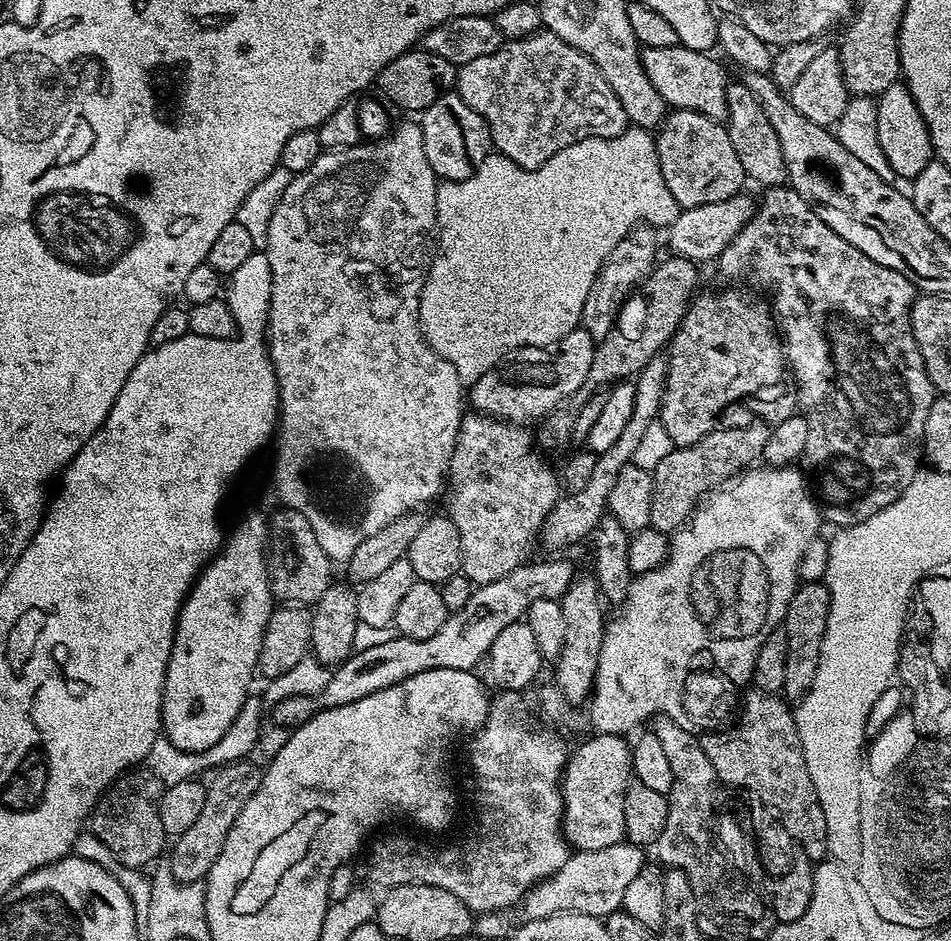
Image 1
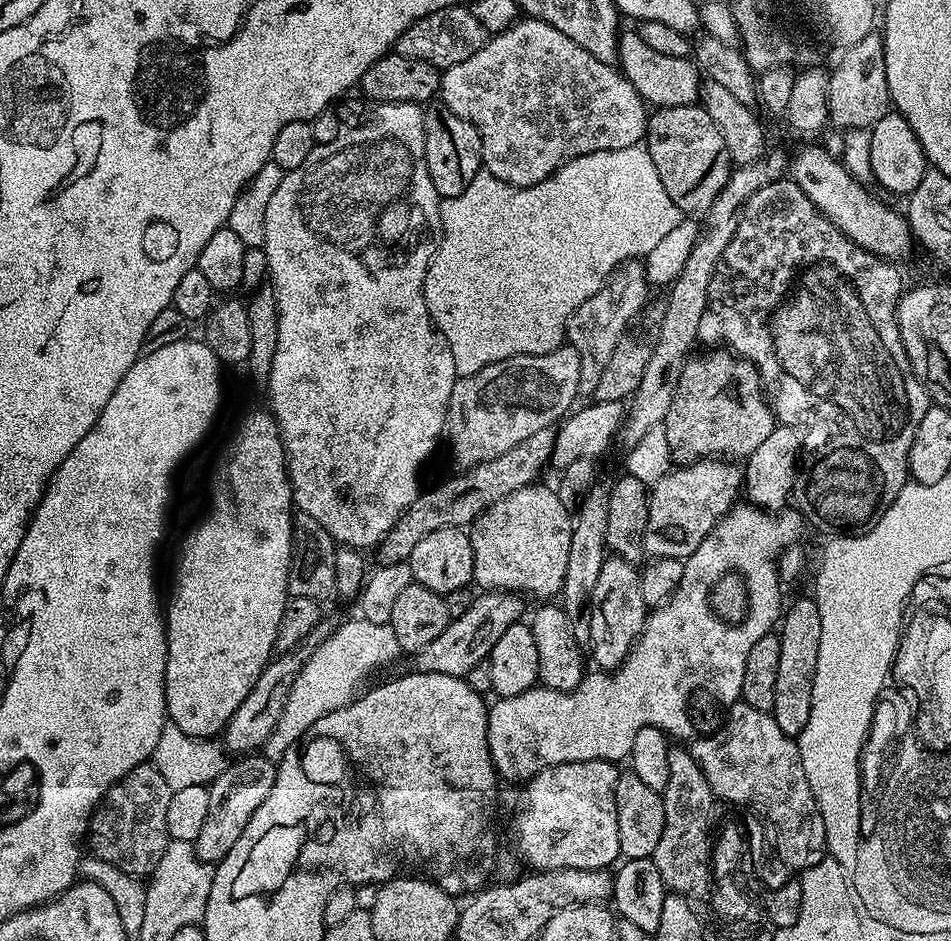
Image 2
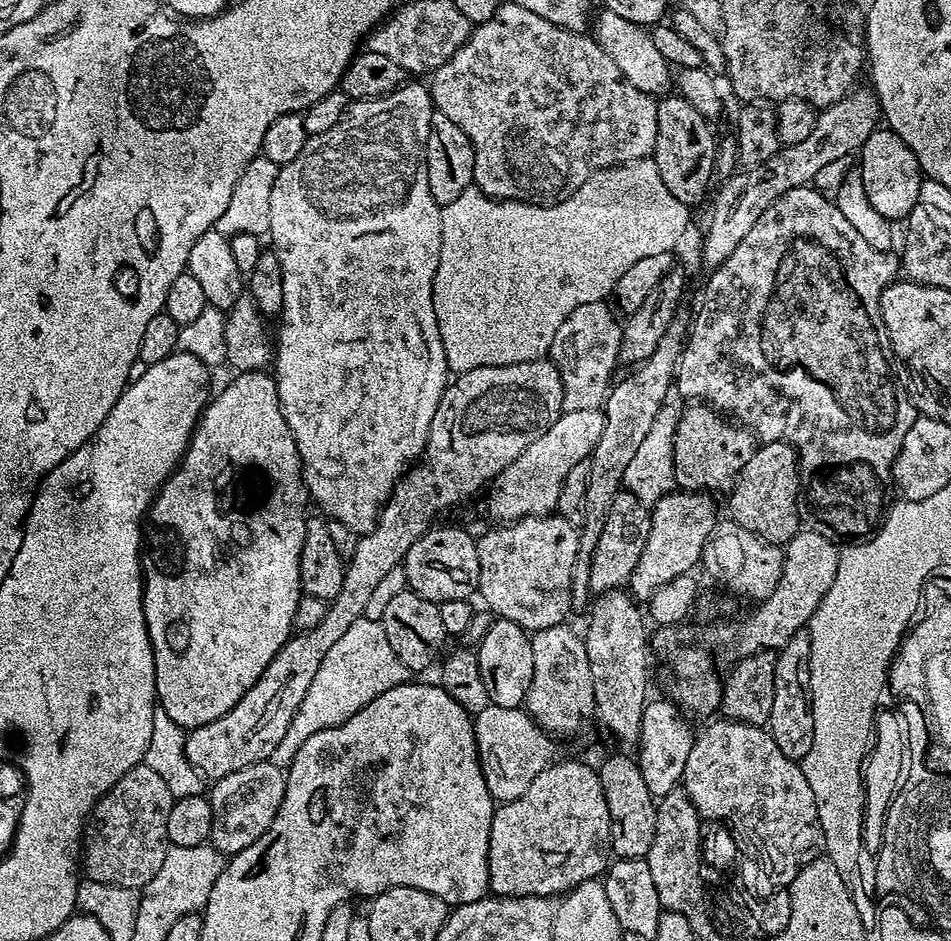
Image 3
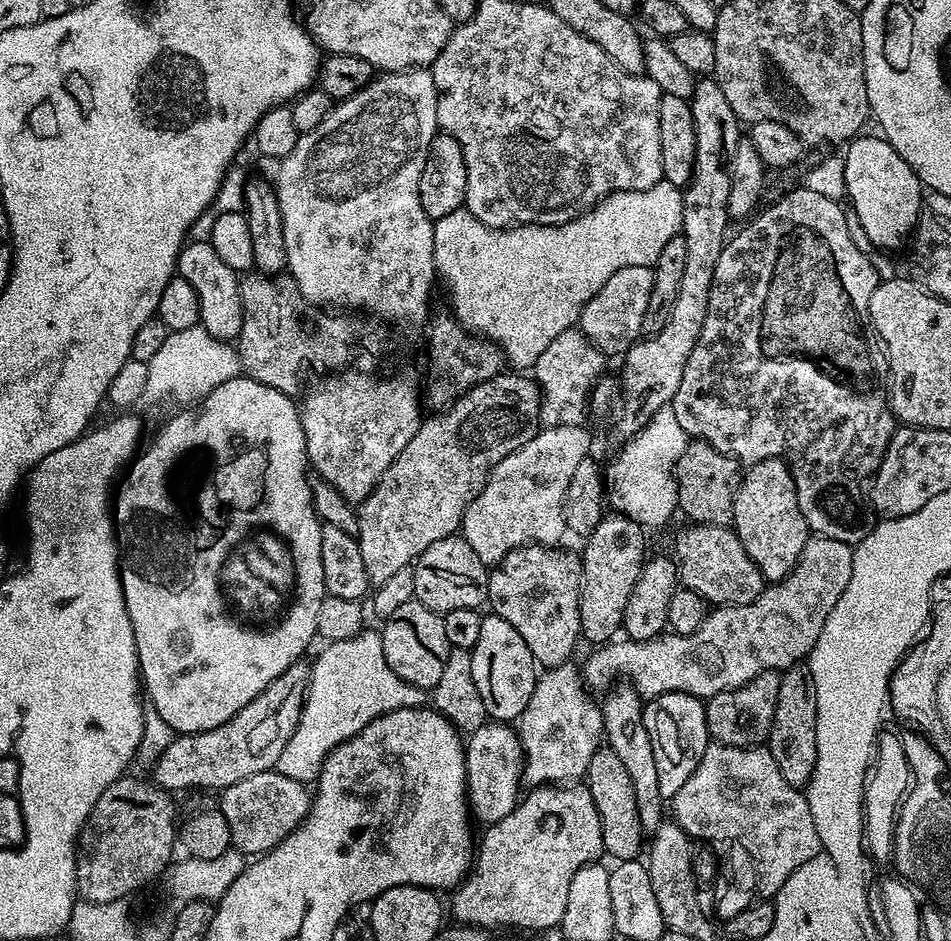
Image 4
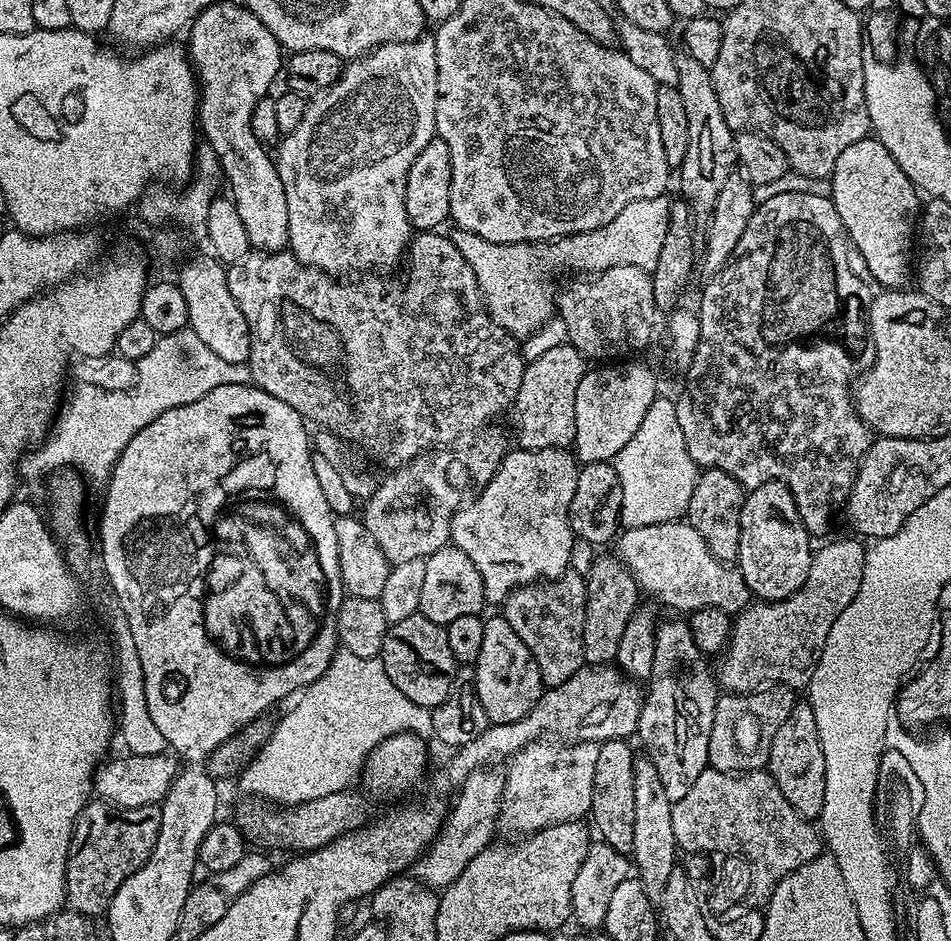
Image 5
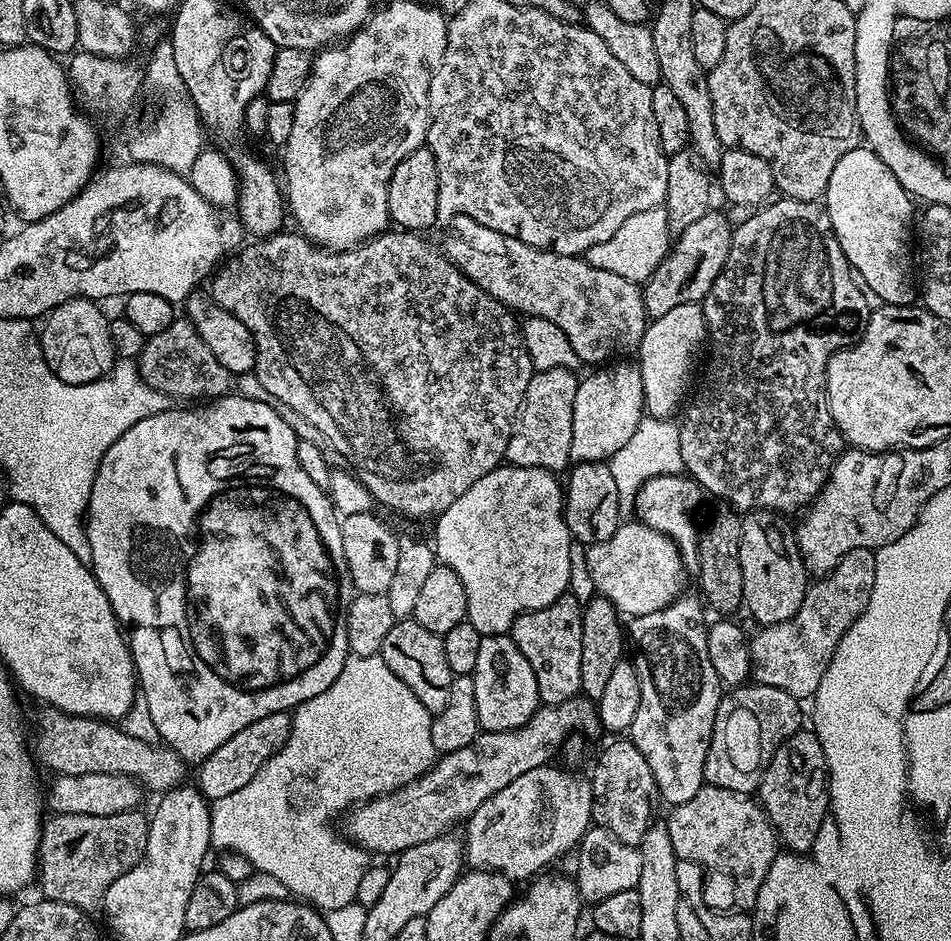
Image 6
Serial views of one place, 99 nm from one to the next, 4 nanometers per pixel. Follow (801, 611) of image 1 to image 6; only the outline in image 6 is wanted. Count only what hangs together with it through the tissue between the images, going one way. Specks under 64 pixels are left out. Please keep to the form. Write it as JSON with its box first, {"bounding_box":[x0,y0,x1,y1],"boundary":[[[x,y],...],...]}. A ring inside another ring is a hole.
{"bounding_box":[758,730,830,854],"boundary":[[[801,730],[790,738],[786,738],[770,758],[760,777],[758,785],[758,800],[772,825],[776,827],[779,843],[784,844],[789,853],[808,854],[814,846],[814,838],[818,838],[818,830],[822,830],[822,822],[829,815],[830,801],[828,799],[828,765],[824,762],[822,742],[818,742],[815,731]]]}

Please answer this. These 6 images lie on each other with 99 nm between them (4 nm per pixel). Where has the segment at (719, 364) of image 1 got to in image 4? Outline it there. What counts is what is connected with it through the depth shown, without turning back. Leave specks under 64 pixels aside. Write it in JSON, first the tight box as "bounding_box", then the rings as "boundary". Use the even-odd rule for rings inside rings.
{"bounding_box":[677,439,744,525],"boundary":[[[693,439],[680,459],[677,473],[680,483],[678,508],[689,516],[693,525],[731,525],[734,514],[734,498],[744,480],[744,472],[739,460],[734,456],[724,456],[704,440]]]}

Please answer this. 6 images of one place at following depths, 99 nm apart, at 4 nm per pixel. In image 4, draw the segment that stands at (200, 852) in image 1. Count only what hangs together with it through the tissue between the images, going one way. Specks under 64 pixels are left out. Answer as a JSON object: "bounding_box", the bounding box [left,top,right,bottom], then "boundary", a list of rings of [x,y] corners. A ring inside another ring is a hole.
{"bounding_box":[218,770,312,858],"boundary":[[[273,770],[250,774],[250,778],[242,778],[242,782],[234,782],[234,786],[223,789],[219,793],[218,807],[230,828],[232,847],[243,852],[245,857],[255,858],[278,846],[278,842],[285,840],[308,816],[312,796],[309,789],[307,792],[304,788],[307,787],[301,781]]]}

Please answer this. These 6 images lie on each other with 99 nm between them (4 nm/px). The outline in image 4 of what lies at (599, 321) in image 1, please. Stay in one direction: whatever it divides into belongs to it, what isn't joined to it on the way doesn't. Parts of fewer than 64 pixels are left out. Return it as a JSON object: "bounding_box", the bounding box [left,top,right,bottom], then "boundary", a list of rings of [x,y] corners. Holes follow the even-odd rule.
{"bounding_box":[534,327,606,427],"boundary":[[[579,327],[567,328],[546,351],[538,357],[534,366],[534,379],[540,386],[540,422],[543,427],[583,425],[590,416],[589,396],[592,388],[605,375],[606,357],[595,344],[585,338]]]}

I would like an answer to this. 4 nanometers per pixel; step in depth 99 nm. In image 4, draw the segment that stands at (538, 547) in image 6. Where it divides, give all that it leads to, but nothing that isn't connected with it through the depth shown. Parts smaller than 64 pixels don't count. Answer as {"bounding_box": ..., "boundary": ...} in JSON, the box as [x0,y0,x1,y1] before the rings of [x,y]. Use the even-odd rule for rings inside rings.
{"bounding_box":[462,424,592,566],"boundary":[[[575,424],[574,426],[554,426],[553,428],[541,427],[534,438],[530,438],[530,442],[526,442],[526,446],[522,446],[518,450],[514,450],[514,454],[510,454],[506,458],[502,458],[502,462],[492,471],[492,477],[486,482],[486,486],[478,494],[478,498],[474,498],[474,502],[470,502],[470,506],[464,512],[462,521],[462,535],[466,542],[470,542],[470,546],[474,546],[474,554],[478,554],[478,558],[482,558],[485,566],[497,565],[503,561],[507,552],[512,552],[516,548],[522,548],[526,544],[542,544],[545,546],[556,546],[561,543],[560,540],[566,536],[564,527],[564,499],[566,498],[566,490],[570,486],[570,480],[574,478],[574,472],[578,470],[578,466],[583,460],[589,459],[590,452],[588,447],[591,446],[592,440],[588,437],[587,427]]]}

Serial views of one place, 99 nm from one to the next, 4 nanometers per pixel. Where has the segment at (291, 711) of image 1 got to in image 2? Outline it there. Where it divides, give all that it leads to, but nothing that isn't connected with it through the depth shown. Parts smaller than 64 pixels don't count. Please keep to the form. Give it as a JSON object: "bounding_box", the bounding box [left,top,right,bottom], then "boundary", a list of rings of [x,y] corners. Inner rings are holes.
{"bounding_box":[415,591,524,677],"boundary":[[[481,591],[462,618],[449,620],[446,630],[442,630],[442,634],[438,634],[430,646],[415,653],[415,671],[467,677],[474,666],[487,660],[494,642],[498,642],[498,638],[502,638],[502,634],[506,634],[506,630],[510,630],[510,626],[523,617],[520,615],[524,612],[524,604],[520,600],[523,599],[515,592]]]}

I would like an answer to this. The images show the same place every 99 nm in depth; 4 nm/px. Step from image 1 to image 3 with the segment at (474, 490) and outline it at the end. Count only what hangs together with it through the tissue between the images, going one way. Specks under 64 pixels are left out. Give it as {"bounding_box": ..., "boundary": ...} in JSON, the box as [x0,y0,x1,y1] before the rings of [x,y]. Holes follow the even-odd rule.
{"bounding_box":[477,514,580,634],"boundary":[[[559,514],[546,516],[523,516],[521,520],[501,523],[483,537],[477,539],[478,566],[480,567],[479,599],[484,599],[483,607],[493,617],[509,620],[531,634],[538,630],[546,630],[550,626],[558,626],[569,618],[572,606],[572,579],[574,578],[574,562],[578,562],[580,549],[580,533]]]}

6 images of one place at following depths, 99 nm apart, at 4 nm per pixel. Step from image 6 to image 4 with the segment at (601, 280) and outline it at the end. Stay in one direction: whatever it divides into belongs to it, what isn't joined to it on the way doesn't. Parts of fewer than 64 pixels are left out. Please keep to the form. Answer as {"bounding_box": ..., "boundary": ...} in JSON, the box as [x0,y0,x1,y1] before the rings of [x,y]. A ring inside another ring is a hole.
{"bounding_box":[578,266,654,357],"boundary":[[[626,266],[626,270],[618,270],[618,274],[614,274],[614,278],[610,278],[610,282],[606,282],[606,286],[602,286],[602,290],[594,294],[590,302],[586,302],[578,321],[580,331],[605,357],[619,357],[641,339],[650,290],[654,290],[652,268]]]}

